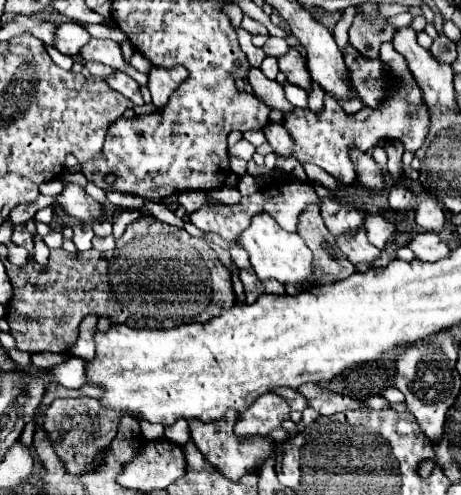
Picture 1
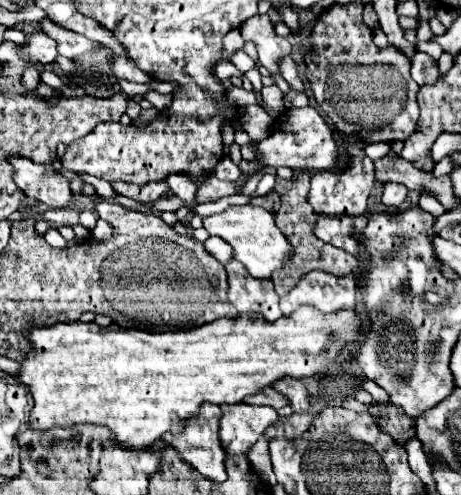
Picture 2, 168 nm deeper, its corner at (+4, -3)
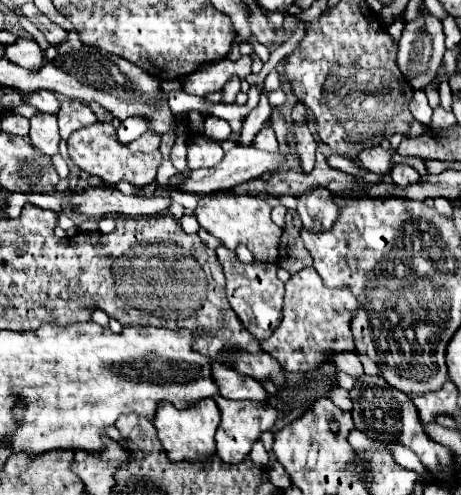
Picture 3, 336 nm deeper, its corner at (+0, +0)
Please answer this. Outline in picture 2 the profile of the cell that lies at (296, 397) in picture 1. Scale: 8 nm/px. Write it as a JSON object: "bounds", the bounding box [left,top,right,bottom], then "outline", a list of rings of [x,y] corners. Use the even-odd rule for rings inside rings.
{"bounds":[244,388,288,410],"outline":[[[264,388],[264,392],[258,392],[254,396],[246,396],[244,402],[256,404],[256,406],[272,406],[276,410],[288,404],[288,400],[284,400],[284,396],[278,396],[278,392],[274,388]]]}

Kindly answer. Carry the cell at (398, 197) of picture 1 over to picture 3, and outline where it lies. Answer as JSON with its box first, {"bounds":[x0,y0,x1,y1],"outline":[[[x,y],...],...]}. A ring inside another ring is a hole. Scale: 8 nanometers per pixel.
{"bounds":[390,165,420,187],"outline":[[[396,165],[396,167],[392,169],[390,177],[392,177],[394,185],[400,185],[400,187],[414,185],[414,183],[420,179],[418,171],[416,171],[416,169],[412,169],[412,167],[408,167],[408,165]]]}

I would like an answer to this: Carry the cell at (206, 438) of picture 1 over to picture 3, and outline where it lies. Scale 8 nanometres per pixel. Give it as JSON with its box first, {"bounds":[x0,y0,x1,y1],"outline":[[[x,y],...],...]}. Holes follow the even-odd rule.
{"bounds":[154,399,220,461],"outline":[[[214,399],[196,401],[188,409],[176,409],[172,403],[164,401],[154,417],[158,439],[162,441],[162,447],[172,461],[208,461],[208,457],[216,453],[214,433],[218,425],[220,425],[220,409]]]}

